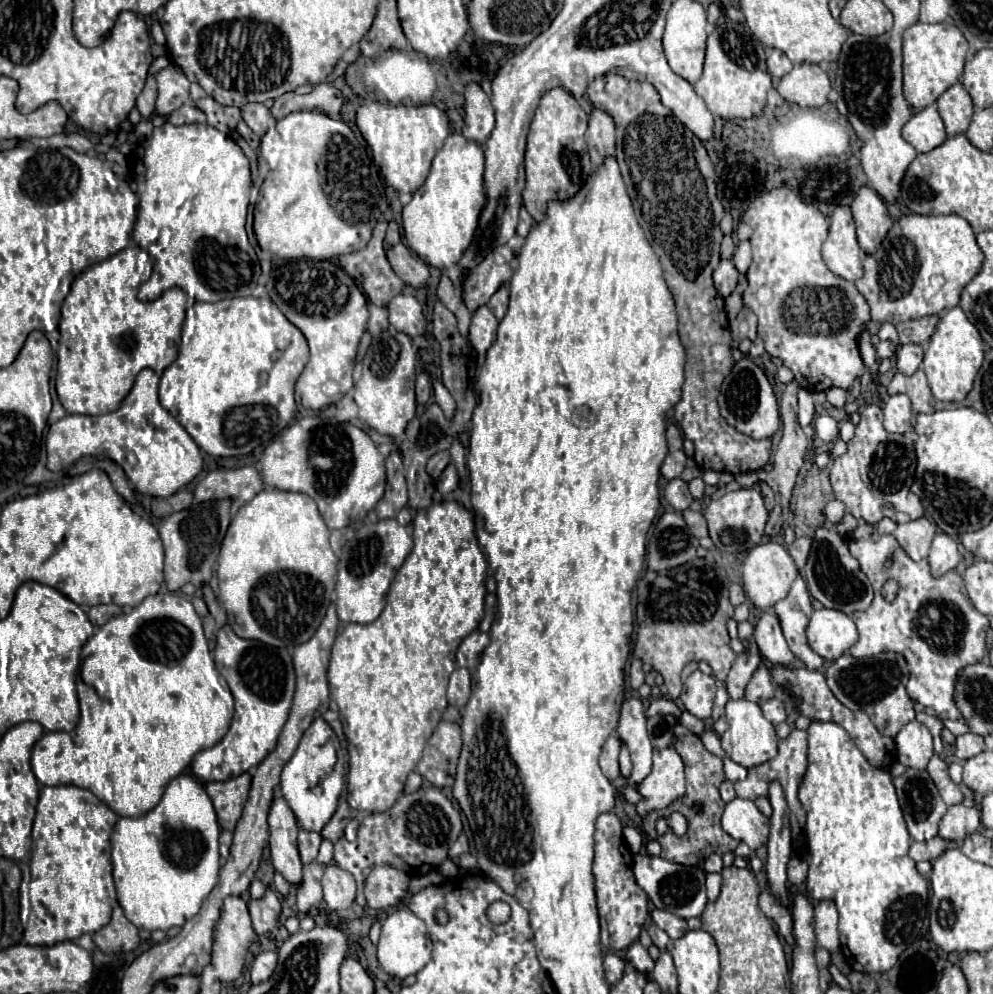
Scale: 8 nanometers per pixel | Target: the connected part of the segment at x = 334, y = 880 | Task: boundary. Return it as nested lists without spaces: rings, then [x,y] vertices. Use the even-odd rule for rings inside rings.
[[[328,865],[324,869],[322,889],[324,889],[324,901],[332,911],[348,909],[354,903],[356,881],[348,871],[340,869],[338,865]]]

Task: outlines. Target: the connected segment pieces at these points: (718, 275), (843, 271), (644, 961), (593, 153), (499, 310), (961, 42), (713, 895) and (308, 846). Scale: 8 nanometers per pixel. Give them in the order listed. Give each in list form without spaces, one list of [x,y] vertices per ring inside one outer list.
[[[732,259],[720,261],[720,267],[714,271],[714,283],[716,283],[716,289],[720,291],[720,295],[724,295],[724,297],[728,297],[736,289],[738,269],[734,267]]]
[[[836,207],[830,217],[830,233],[822,247],[822,257],[832,273],[842,279],[856,281],[862,277],[860,245],[856,241],[856,229],[850,207]]]
[[[636,941],[628,947],[628,953],[626,953],[626,961],[640,973],[650,973],[652,967],[654,967],[654,961],[652,957],[648,955],[648,951]]]
[[[592,109],[590,119],[588,119],[588,129],[584,135],[590,151],[590,159],[594,165],[600,165],[604,161],[604,155],[614,153],[614,121],[608,111],[602,109]]]
[[[500,287],[488,301],[488,307],[490,311],[496,315],[496,319],[500,321],[504,315],[506,315],[506,309],[508,309],[508,289],[506,287]]]
[[[922,23],[908,27],[904,31],[902,56],[903,56],[903,93],[906,101],[914,109],[924,109],[934,103],[948,87],[952,87],[964,69],[968,53],[968,41],[960,33],[958,27],[950,23]]]
[[[708,873],[708,879],[706,879],[706,889],[708,889],[708,899],[710,901],[716,901],[718,895],[720,895],[720,873]]]
[[[300,829],[300,831],[298,831],[298,849],[300,849],[302,863],[312,863],[312,861],[316,861],[320,841],[322,841],[322,835],[320,835],[320,833],[306,831],[306,829]]]

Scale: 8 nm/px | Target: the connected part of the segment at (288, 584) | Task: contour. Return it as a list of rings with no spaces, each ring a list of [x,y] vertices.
[[[262,489],[252,501],[238,509],[218,555],[216,573],[220,585],[212,587],[216,598],[226,609],[228,623],[236,635],[242,639],[258,639],[272,647],[296,647],[306,643],[316,633],[332,601],[332,591],[336,585],[338,557],[330,549],[328,537],[330,531],[318,513],[316,503],[304,493]]]

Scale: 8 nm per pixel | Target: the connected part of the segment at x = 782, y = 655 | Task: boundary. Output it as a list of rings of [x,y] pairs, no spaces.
[[[766,611],[760,617],[760,621],[754,629],[754,637],[756,637],[756,643],[758,643],[760,655],[766,657],[768,661],[782,663],[782,665],[788,665],[788,663],[794,661],[794,653],[788,649],[788,643],[782,635],[780,621],[778,621],[776,613]]]

